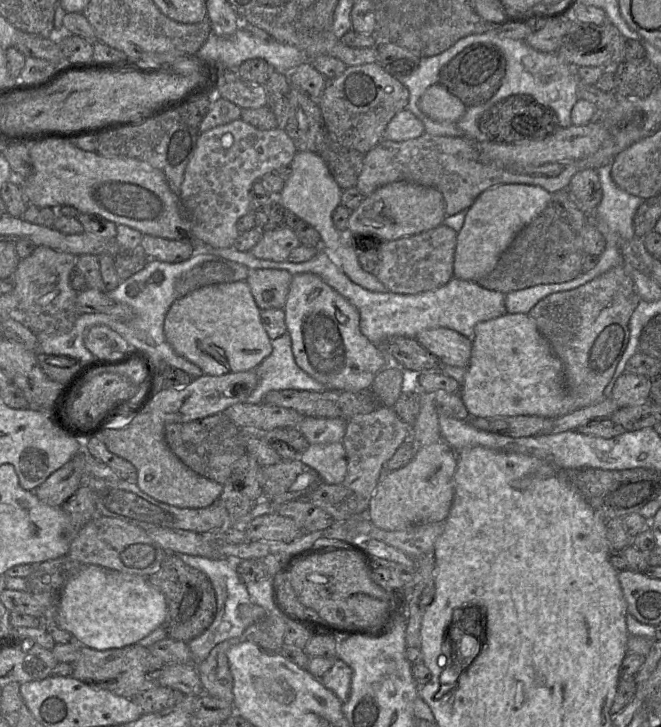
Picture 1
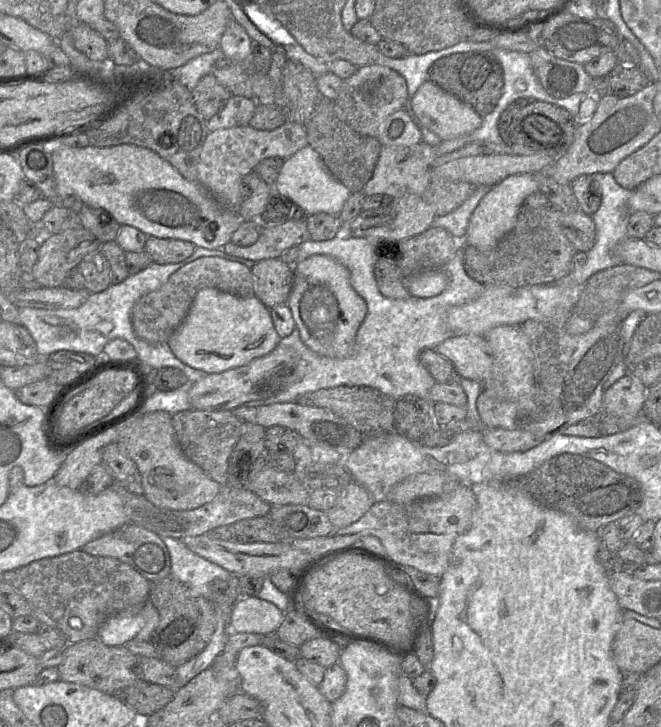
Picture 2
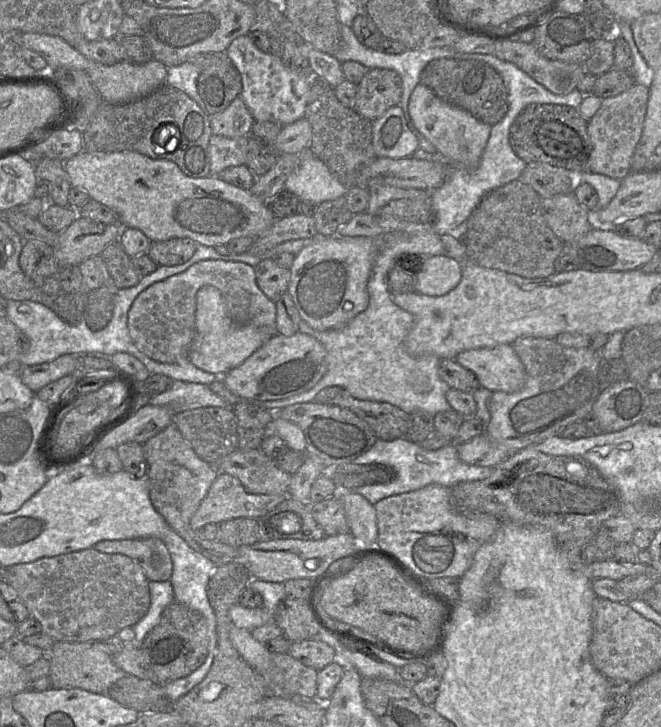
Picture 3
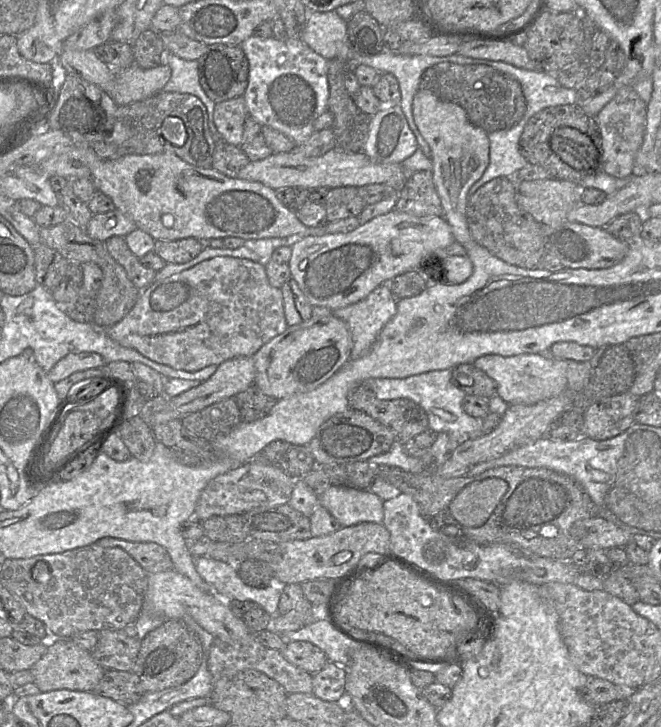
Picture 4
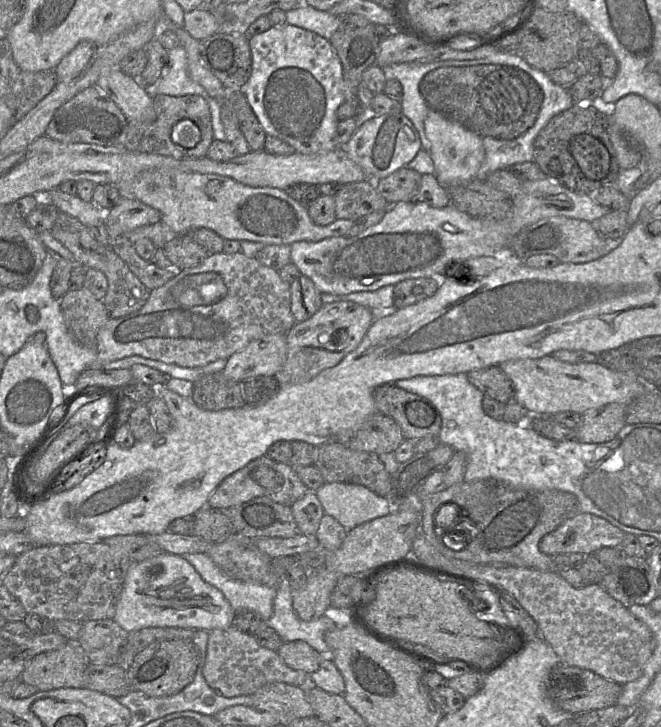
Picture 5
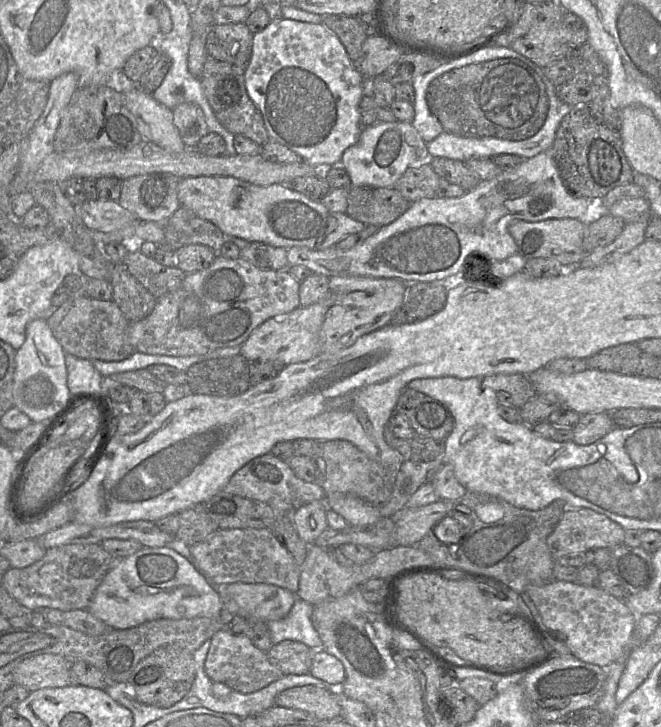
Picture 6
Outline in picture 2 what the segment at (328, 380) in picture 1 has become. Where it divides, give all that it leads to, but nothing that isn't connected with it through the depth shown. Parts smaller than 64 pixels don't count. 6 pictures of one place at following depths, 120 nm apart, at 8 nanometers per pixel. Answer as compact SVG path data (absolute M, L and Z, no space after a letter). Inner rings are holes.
M313 255L295 264L293 288L286 303L308 349L329 358L344 358L352 353L367 304L353 289L350 272L343 264L325 255Z

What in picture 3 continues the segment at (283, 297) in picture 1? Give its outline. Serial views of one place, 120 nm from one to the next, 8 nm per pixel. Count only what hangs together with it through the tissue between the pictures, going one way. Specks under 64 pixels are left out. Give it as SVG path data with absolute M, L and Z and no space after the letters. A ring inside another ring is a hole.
M265 258L254 269L257 285L270 300L277 302L288 291L291 277L289 268L279 266L273 258Z

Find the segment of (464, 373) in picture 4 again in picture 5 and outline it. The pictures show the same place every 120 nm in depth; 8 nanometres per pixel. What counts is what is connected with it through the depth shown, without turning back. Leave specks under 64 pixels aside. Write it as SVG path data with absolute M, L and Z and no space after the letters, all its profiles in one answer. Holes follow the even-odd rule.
M499 367L471 371L467 378L484 396L503 405L515 402L513 384Z

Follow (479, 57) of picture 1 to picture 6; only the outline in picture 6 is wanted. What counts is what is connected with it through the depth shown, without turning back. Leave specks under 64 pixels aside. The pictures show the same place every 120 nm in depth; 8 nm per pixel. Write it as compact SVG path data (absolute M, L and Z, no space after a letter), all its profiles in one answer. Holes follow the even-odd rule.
M526 57L478 62L435 78L427 88L426 101L447 133L520 141L535 135L542 124L544 93L537 90L538 73L543 73L543 68Z

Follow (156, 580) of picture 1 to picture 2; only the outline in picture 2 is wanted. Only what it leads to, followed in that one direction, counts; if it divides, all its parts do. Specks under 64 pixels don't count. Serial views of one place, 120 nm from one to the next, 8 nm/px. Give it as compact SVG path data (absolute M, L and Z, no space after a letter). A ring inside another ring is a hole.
M169 575L156 583L150 583L149 601L159 613L158 626L150 639L156 650L155 658L178 667L198 655L207 646L215 629L214 608L207 599Z

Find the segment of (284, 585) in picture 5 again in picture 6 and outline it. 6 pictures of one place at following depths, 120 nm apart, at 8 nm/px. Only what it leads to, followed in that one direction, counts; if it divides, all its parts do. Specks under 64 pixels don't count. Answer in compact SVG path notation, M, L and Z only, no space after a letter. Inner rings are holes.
M296 597L286 617L267 622L273 644L284 640L299 641L314 651L323 649L323 642L311 620L314 605Z

